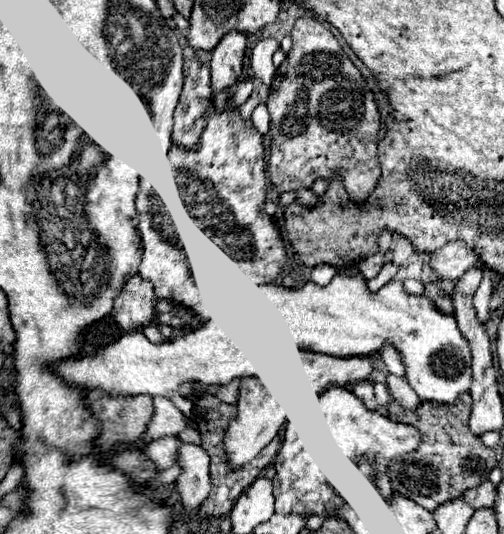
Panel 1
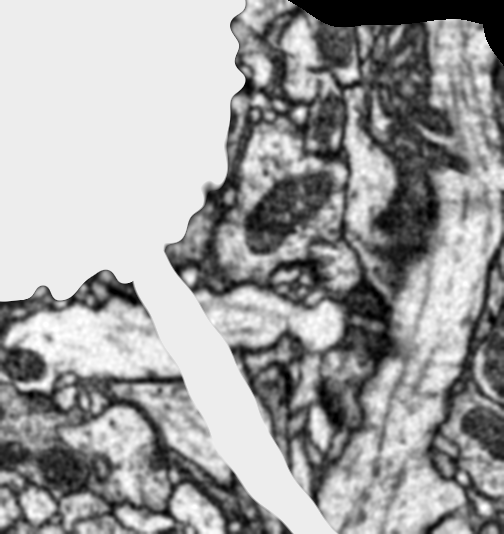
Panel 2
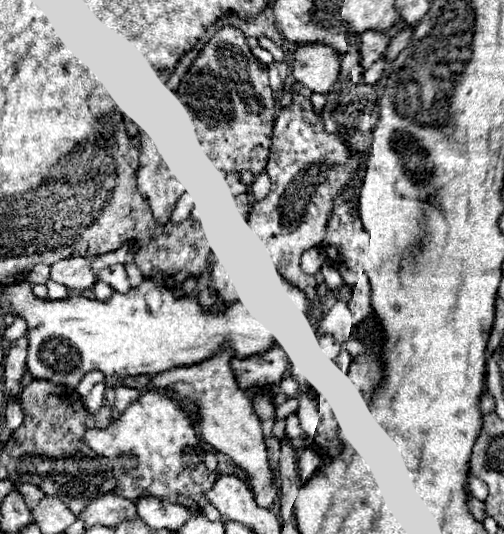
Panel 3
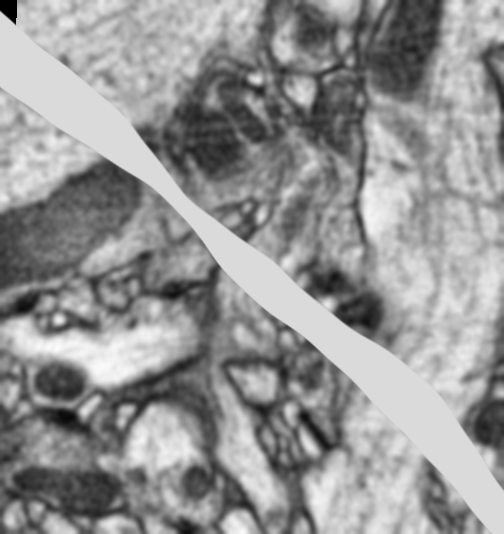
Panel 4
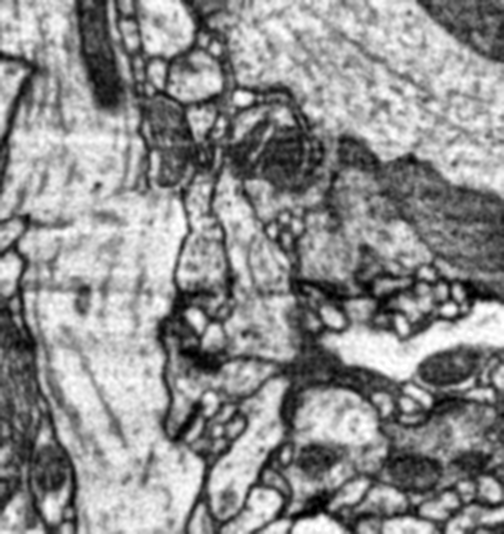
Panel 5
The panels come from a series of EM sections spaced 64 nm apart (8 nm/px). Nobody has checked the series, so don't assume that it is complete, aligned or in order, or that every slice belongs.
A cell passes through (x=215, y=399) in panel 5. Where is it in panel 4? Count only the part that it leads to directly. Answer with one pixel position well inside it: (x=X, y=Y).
(x=291, y=413)

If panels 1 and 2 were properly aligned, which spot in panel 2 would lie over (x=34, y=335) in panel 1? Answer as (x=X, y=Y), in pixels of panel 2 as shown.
(x=451, y=327)

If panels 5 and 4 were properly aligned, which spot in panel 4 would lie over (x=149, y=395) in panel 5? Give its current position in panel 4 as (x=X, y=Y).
(x=350, y=405)

